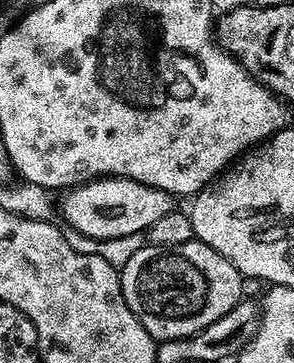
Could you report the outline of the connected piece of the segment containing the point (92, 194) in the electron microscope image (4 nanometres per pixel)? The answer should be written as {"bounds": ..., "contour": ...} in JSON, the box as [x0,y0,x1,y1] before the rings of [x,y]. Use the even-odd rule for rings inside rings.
{"bounds":[62,178,176,240],"contour":[[[103,178],[79,184],[69,189],[65,196],[62,212],[70,223],[69,227],[93,240],[111,240],[137,232],[145,233],[153,224],[160,222],[164,214],[176,208],[175,197],[164,190],[121,178]]]}

